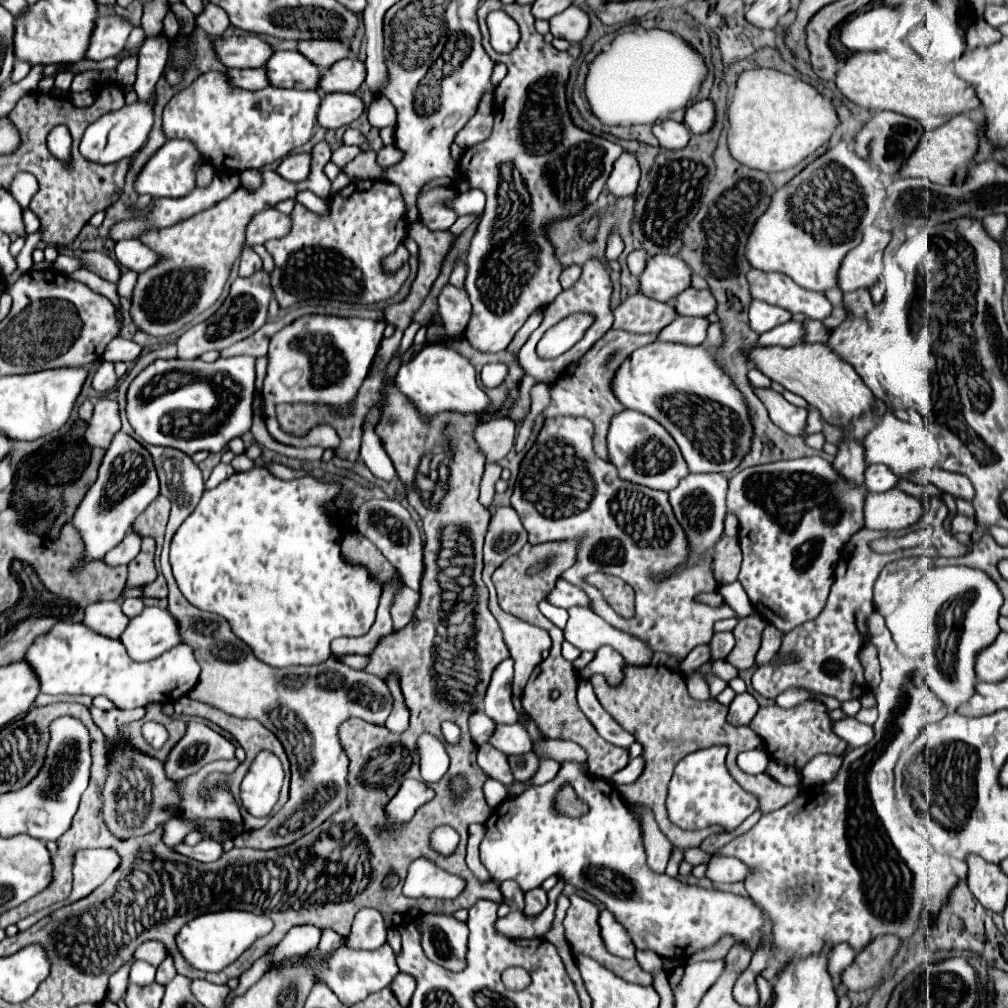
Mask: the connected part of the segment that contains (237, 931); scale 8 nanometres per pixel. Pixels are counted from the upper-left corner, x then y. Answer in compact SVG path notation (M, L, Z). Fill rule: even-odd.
M233 909L211 912L187 922L177 936L177 944L193 968L217 970L233 964L237 956L241 956L257 938L270 933L273 926L273 921L266 914L256 915L253 912Z

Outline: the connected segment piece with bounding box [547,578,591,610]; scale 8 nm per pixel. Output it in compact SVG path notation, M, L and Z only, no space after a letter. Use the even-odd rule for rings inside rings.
M557 580L557 586L553 588L553 592L547 596L547 600L555 606L561 606L565 610L569 610L571 606L585 606L585 608L591 608L591 600L589 596L577 588L575 584L567 582L567 580Z

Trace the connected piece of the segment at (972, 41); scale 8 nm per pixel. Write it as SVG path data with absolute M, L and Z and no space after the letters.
M977 20L977 24L971 26L967 32L967 50L975 50L979 46L991 46L991 44L999 42L1001 38L1003 38L1003 34L997 28L989 26L983 20Z

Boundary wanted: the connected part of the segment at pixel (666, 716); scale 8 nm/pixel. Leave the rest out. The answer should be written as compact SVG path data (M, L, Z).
M627 664L623 668L623 682L617 686L611 686L605 676L595 674L591 676L591 684L593 690L601 702L601 706L627 730L635 736L635 740L643 746L643 760L645 760L645 768L641 772L641 776L629 784L629 786L619 786L619 794L627 800L627 804L643 804L647 806L653 816L657 826L661 828L661 832L669 838L669 842L675 848L699 848L701 842L710 834L724 833L720 826L709 826L703 830L693 832L685 832L679 826L675 826L669 816L667 816L667 808L665 808L665 798L667 798L667 784L671 780L673 768L677 766L677 762L687 756L693 750L699 748L707 748L713 744L727 744L729 746L729 754L727 754L727 770L729 774L737 780L737 784L741 784L747 792L755 794L759 798L759 810L773 812L779 810L783 806L787 806L789 802L793 802L799 796L799 786L783 786L777 780L773 780L771 776L767 778L767 774L761 773L757 776L745 774L739 766L737 766L737 754L743 750L751 750L757 748L761 744L759 736L755 736L755 732L749 726L733 726L727 722L727 706L719 704L717 700L705 700L699 702L695 698L689 696L687 686L685 686L685 678L681 676L681 672L677 670L669 670L665 666L651 666L651 668L641 668L641 666L631 666Z

